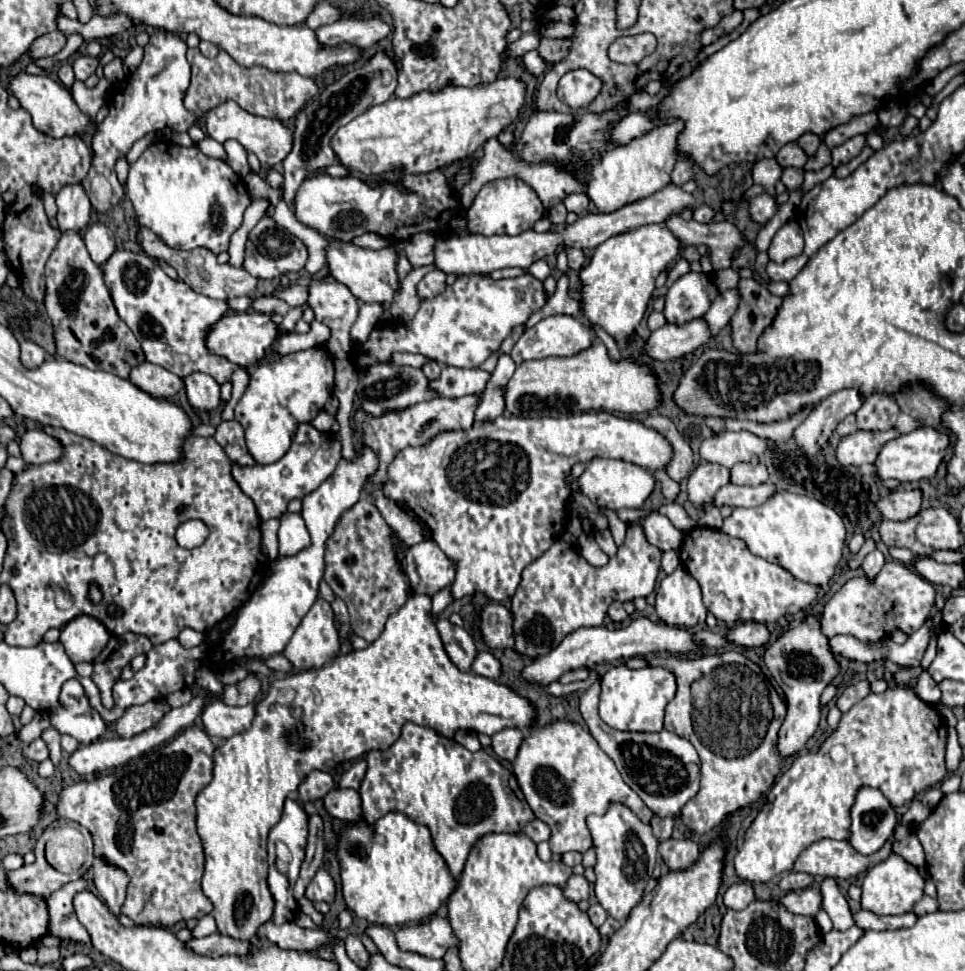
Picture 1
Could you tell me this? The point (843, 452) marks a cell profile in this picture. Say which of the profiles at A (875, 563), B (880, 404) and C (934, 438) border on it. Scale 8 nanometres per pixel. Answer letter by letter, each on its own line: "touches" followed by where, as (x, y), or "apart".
A: apart
B: touches (876, 430)
C: touches (881, 447)

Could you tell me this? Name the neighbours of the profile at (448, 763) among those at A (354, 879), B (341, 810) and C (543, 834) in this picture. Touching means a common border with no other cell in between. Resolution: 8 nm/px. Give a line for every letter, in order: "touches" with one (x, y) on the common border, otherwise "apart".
A: touches (417, 823)
B: touches (361, 804)
C: touches (527, 823)

